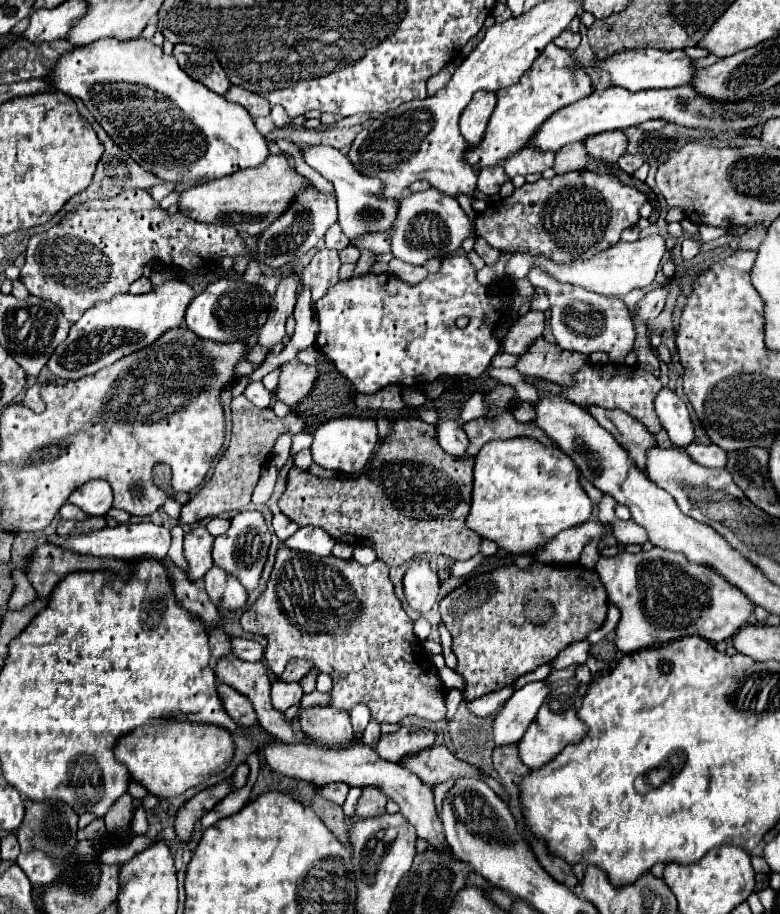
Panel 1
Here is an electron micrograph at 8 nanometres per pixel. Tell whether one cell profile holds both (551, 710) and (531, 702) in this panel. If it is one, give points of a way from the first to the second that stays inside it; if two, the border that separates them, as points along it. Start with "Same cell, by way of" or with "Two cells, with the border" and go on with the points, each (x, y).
Two cells, with the border (517, 744), (525, 735), (525, 732), (527, 732), (529, 726), (536, 720), (545, 698), (554, 690), (555, 685)

